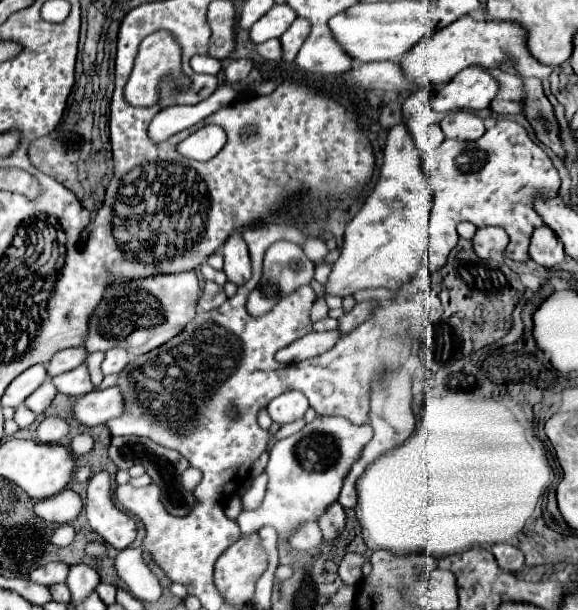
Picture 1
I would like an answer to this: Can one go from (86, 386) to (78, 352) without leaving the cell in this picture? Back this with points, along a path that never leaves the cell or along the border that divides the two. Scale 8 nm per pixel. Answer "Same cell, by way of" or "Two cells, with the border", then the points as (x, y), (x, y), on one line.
Two cells, with the border (52, 378), (56, 377), (57, 375), (61, 375), (61, 373), (71, 371), (71, 369), (75, 369), (75, 367), (79, 367), (79, 365), (84, 364)

